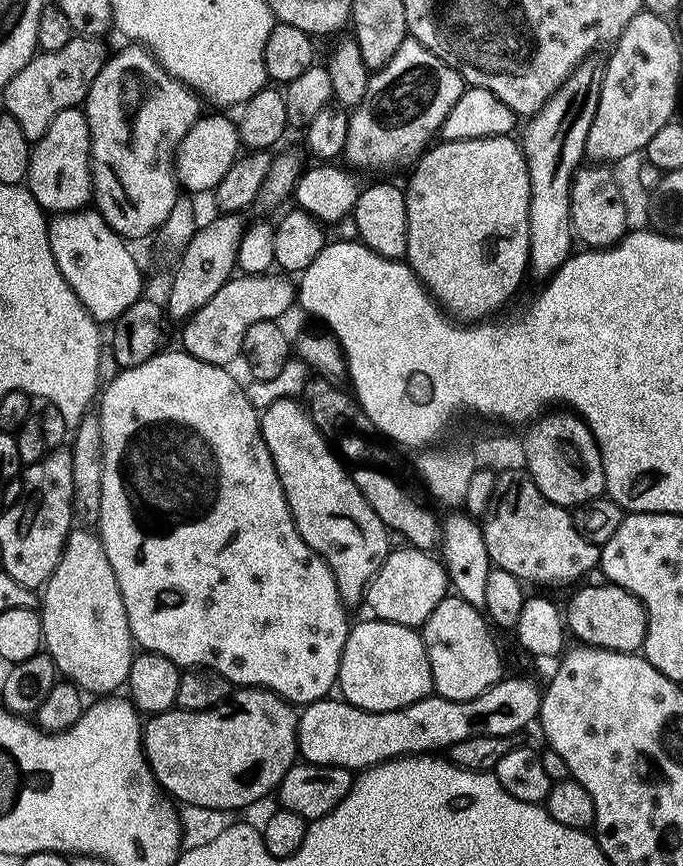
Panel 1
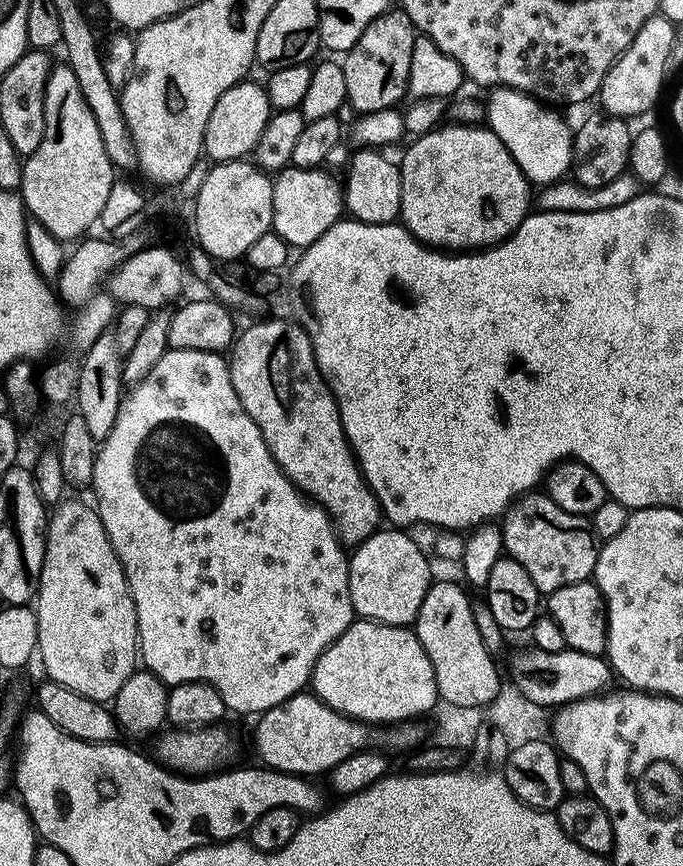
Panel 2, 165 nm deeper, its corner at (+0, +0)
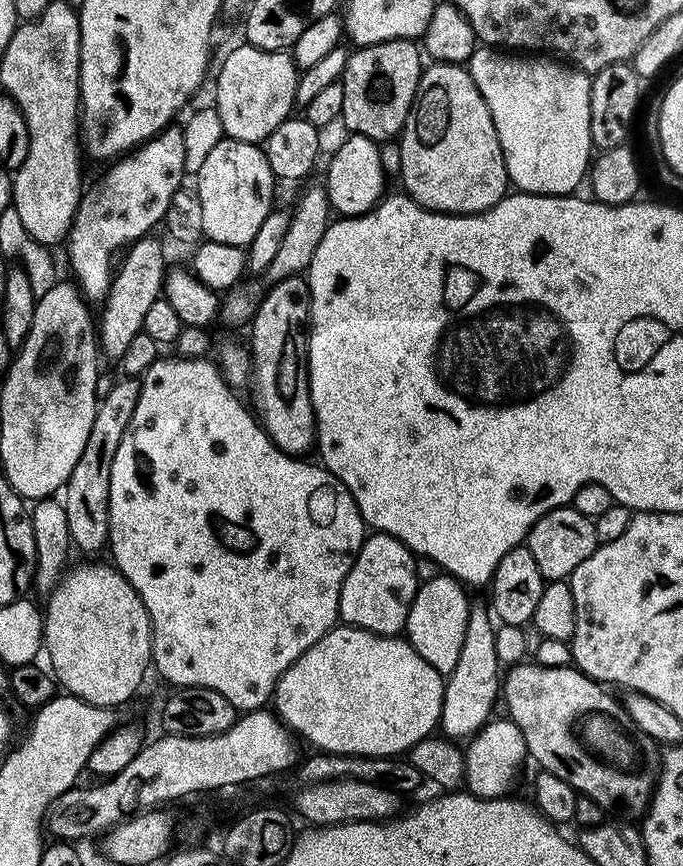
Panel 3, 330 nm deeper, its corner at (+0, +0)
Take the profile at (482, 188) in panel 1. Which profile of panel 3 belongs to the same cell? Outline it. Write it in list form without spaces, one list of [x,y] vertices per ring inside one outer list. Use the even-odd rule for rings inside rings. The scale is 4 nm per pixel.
[[[432,62],[429,65],[429,68],[427,65],[420,73],[420,90],[416,94],[416,103],[414,105],[414,123],[411,126],[405,127],[398,137],[398,143],[401,148],[401,166],[398,179],[404,183],[403,191],[407,195],[419,202],[423,208],[428,208],[432,212],[447,212],[449,214],[479,214],[486,212],[494,207],[499,200],[504,199],[510,188],[508,171],[506,170],[506,162],[504,161],[504,151],[498,142],[498,134],[494,130],[494,118],[490,118],[490,110],[478,90],[478,86],[474,86],[472,75],[468,72],[467,67],[439,62]]]

